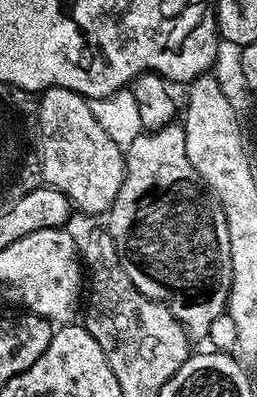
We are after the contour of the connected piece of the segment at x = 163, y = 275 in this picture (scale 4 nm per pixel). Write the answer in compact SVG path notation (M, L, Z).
M182 123L170 124L156 132L145 130L137 138L133 138L131 144L126 145L121 190L117 190L117 198L113 202L110 212L106 213L105 220L107 220L106 231L110 232L113 242L117 246L123 269L125 274L129 274L133 286L137 286L137 290L141 290L141 294L166 306L182 322L188 337L206 337L209 326L213 326L213 321L224 316L227 311L227 299L231 289L231 243L229 242L229 226L225 222L225 210L219 205L219 200L211 193L211 189L201 178L201 174L197 174L197 170L193 170L193 162L189 162L189 154L185 150L185 130Z

